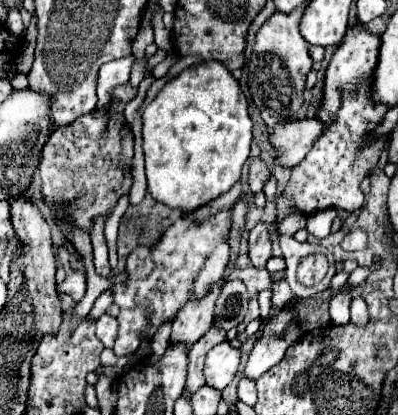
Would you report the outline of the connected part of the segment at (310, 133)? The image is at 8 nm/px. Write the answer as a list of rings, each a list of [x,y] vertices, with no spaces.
[[[316,118],[276,124],[272,134],[268,136],[274,148],[274,164],[284,168],[296,166],[308,154],[310,146],[322,132],[322,122],[318,122]]]

